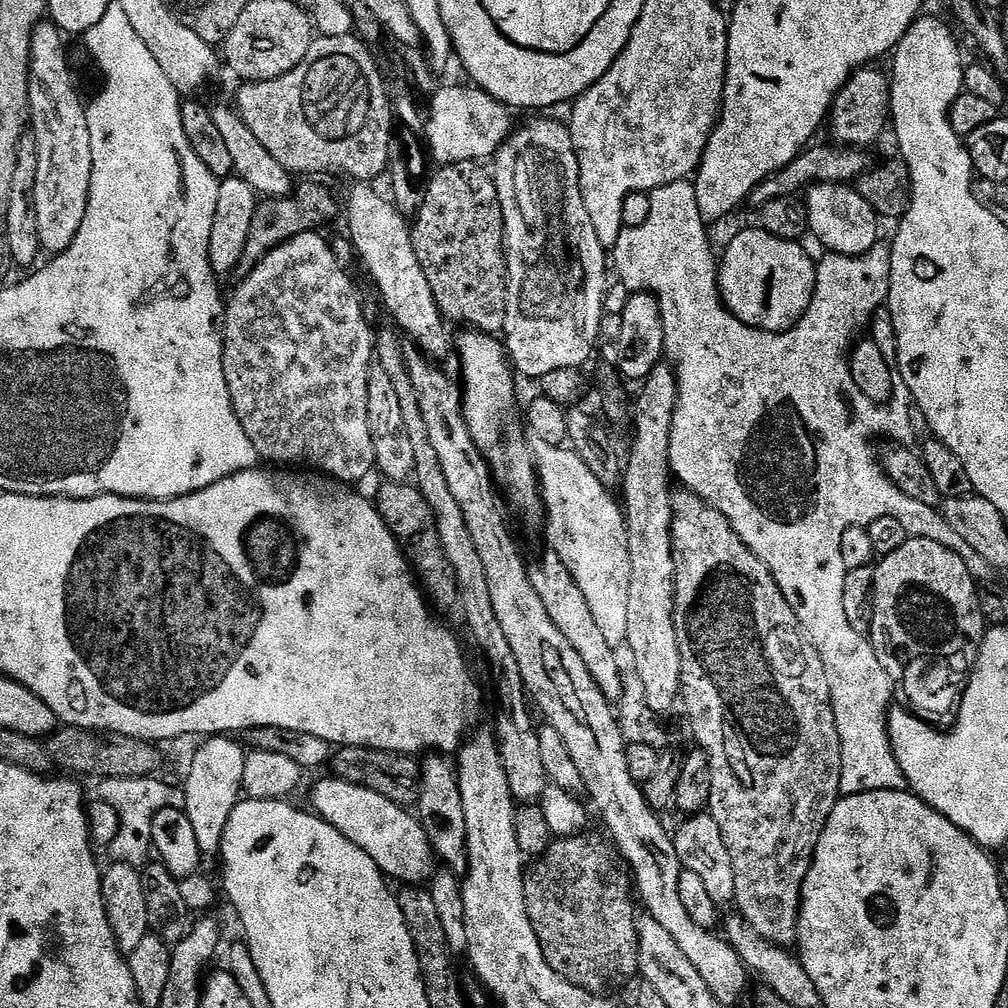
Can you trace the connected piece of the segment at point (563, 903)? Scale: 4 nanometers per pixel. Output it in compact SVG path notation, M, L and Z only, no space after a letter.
M590 830L553 839L524 877L526 910L544 951L544 960L558 975L564 976L583 992L593 994L608 994L611 988L626 983L632 975L636 976L640 966L638 913L632 905L634 892L629 877L627 880L620 869L622 864L613 845L605 840Z

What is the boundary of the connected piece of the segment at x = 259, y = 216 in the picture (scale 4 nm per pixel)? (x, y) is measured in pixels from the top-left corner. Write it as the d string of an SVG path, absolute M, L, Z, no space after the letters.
M304 182L295 187L292 195L273 196L261 199L255 208L250 231L247 234L246 246L240 251L241 258L235 265L235 279L244 280L252 273L254 266L270 249L284 244L292 237L309 231L315 224L315 218L332 219L338 212L338 202L331 190L320 182Z

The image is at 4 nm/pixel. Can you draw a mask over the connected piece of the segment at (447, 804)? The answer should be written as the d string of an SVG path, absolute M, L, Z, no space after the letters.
M433 753L421 761L420 798L416 803L416 812L425 830L435 855L447 863L449 871L457 878L462 878L468 871L468 854L466 852L466 820L464 806L458 784L455 765L447 755Z

